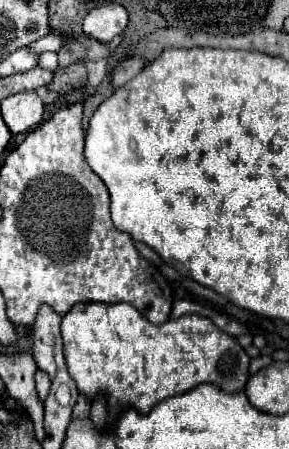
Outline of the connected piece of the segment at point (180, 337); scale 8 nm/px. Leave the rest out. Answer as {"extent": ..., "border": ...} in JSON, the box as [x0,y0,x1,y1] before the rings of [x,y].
{"extent":[61,302,251,420],"border":[[[79,302],[63,316],[61,336],[71,378],[79,392],[89,398],[99,392],[109,396],[109,420],[117,414],[113,402],[127,402],[139,412],[151,412],[157,402],[185,394],[203,382],[217,384],[227,392],[239,392],[249,378],[251,358],[247,352],[233,336],[221,332],[209,318],[197,314],[185,314],[155,326],[125,302]]]}

